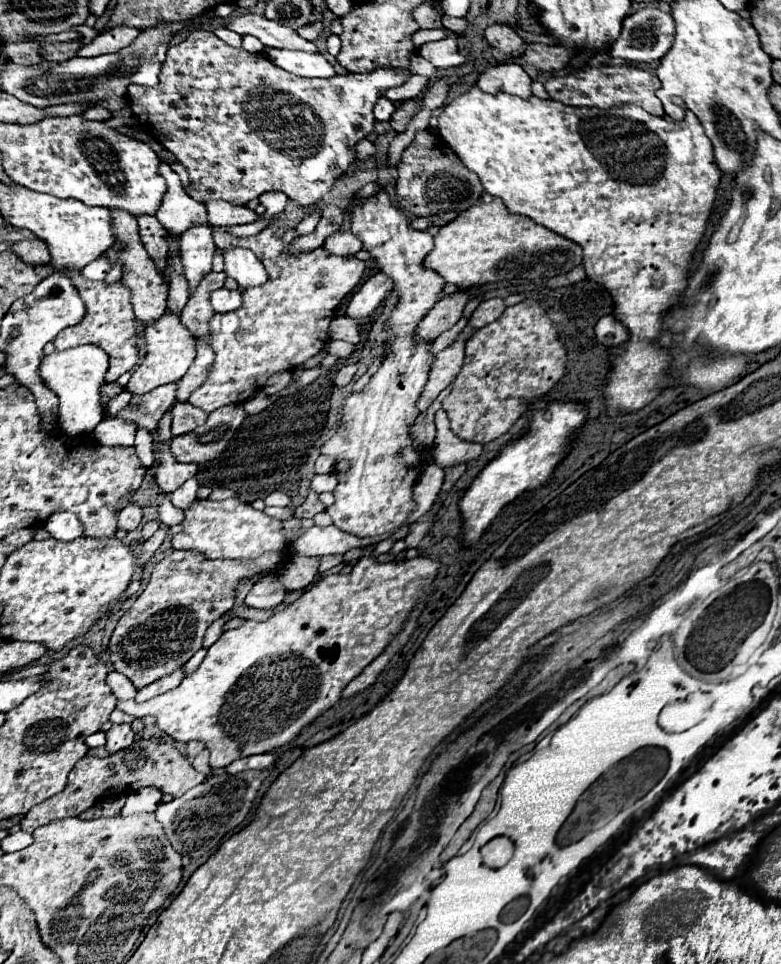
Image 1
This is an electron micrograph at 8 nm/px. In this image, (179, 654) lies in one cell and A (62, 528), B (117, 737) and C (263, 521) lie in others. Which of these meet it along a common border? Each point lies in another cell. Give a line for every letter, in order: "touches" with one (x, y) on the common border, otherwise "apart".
A: apart
B: apart
C: touches (229, 559)

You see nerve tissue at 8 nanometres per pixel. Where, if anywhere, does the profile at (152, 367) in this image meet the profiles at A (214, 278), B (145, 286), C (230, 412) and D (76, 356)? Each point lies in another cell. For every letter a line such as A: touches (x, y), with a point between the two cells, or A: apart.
A: touches (185, 326)
B: touches (157, 317)
C: apart
D: apart

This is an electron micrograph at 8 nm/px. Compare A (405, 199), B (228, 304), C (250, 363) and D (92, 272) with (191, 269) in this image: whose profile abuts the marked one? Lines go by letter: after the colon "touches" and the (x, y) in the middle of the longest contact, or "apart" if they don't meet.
A: apart
B: apart
C: touches (213, 239)
D: apart

